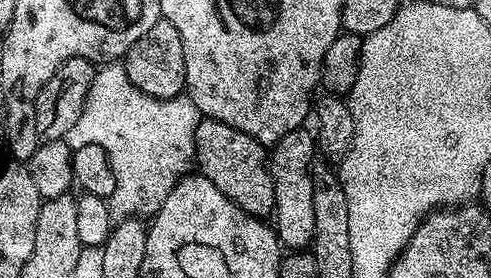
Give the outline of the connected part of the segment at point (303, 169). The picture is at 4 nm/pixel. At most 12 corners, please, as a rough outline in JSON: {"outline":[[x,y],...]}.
{"outline":[[300,129],[269,151],[273,230],[310,248],[316,140]]}

